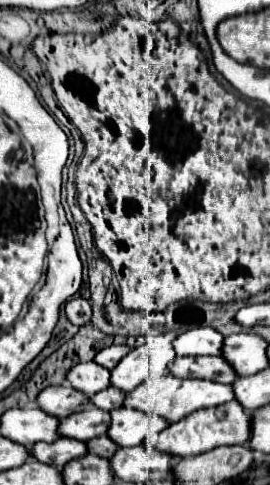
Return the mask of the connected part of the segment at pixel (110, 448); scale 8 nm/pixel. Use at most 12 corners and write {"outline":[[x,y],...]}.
{"outline":[[106,435],[90,439],[88,451],[110,459],[116,443]]}

